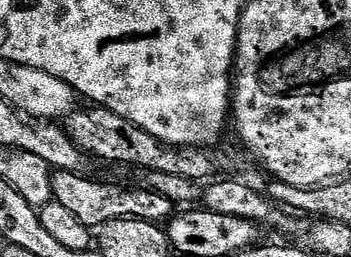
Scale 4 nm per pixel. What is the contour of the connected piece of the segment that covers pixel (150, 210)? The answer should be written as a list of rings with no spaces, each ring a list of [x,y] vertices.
[[[53,170],[52,198],[58,205],[63,205],[68,212],[74,213],[82,225],[95,229],[106,221],[115,219],[141,219],[151,223],[163,224],[172,218],[174,204],[159,193],[149,189],[135,191],[132,187],[119,187],[116,183],[103,183],[92,179],[87,174],[76,175],[74,172]]]

